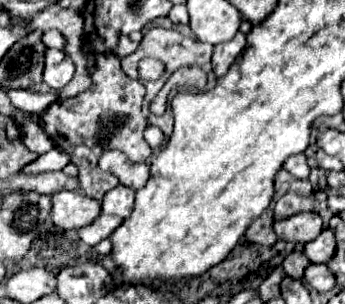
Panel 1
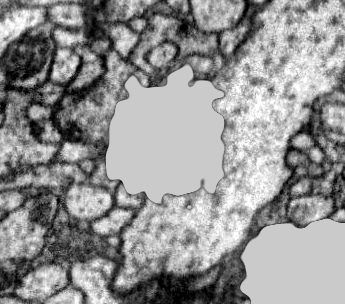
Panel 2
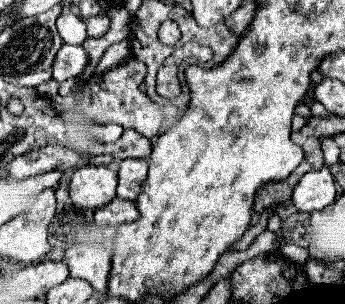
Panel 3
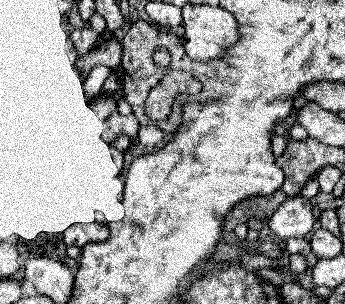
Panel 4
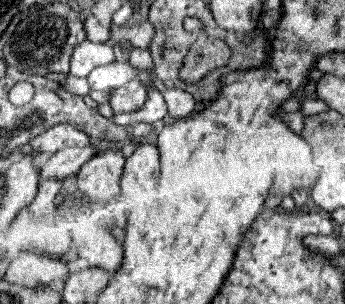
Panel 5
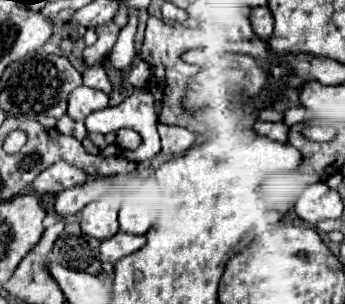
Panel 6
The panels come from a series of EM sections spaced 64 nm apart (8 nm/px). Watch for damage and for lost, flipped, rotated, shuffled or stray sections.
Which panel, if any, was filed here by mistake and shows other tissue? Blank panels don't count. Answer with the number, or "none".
none

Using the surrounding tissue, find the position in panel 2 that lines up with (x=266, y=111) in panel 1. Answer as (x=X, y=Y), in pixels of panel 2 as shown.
(x=272, y=93)

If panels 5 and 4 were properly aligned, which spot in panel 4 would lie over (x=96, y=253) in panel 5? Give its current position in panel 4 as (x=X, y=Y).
(x=44, y=282)

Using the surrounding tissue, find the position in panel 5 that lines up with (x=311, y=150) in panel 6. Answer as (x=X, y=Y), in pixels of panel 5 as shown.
(x=317, y=143)

